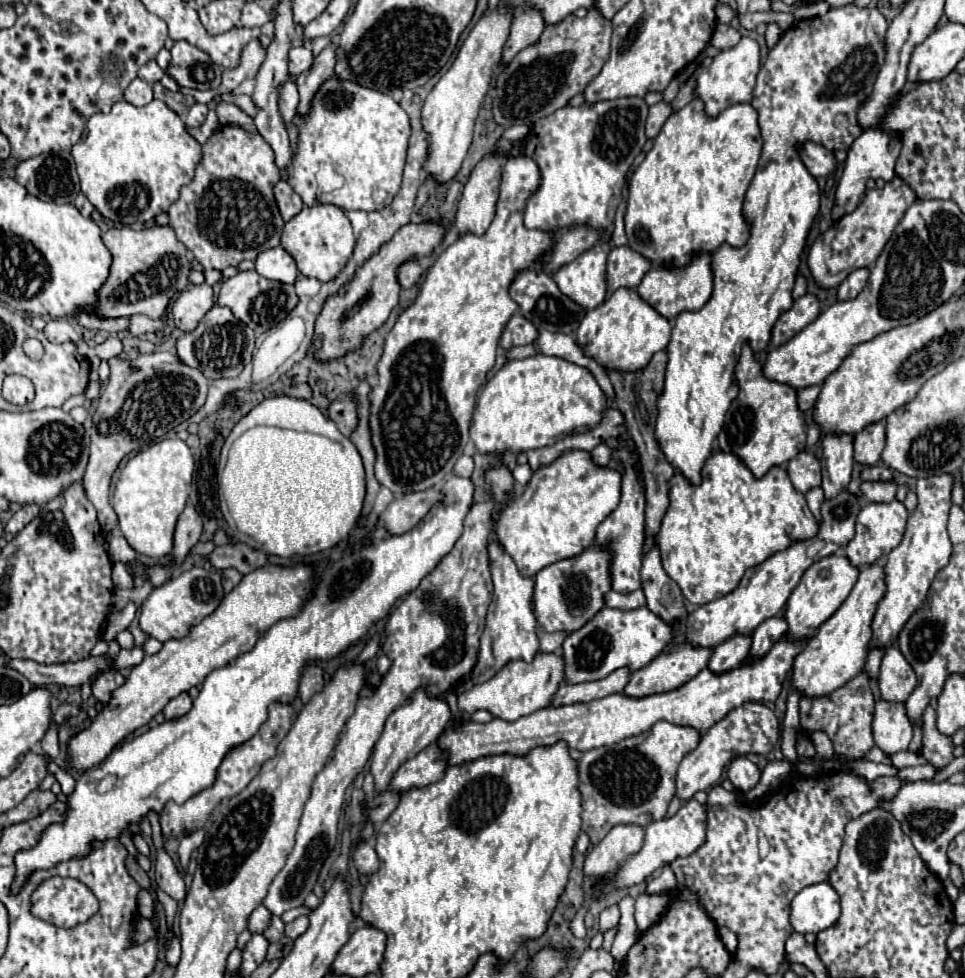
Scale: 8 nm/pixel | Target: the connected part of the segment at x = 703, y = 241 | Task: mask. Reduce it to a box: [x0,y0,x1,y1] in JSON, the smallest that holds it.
[626,98,762,266]

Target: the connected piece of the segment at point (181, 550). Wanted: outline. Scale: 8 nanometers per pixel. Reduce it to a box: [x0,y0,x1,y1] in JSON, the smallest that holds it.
[172,504,202,566]

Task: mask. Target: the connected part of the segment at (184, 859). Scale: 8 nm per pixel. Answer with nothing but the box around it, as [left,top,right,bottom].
[178,830,204,868]

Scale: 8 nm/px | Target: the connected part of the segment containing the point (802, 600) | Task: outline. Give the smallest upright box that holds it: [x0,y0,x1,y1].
[784,554,860,640]

